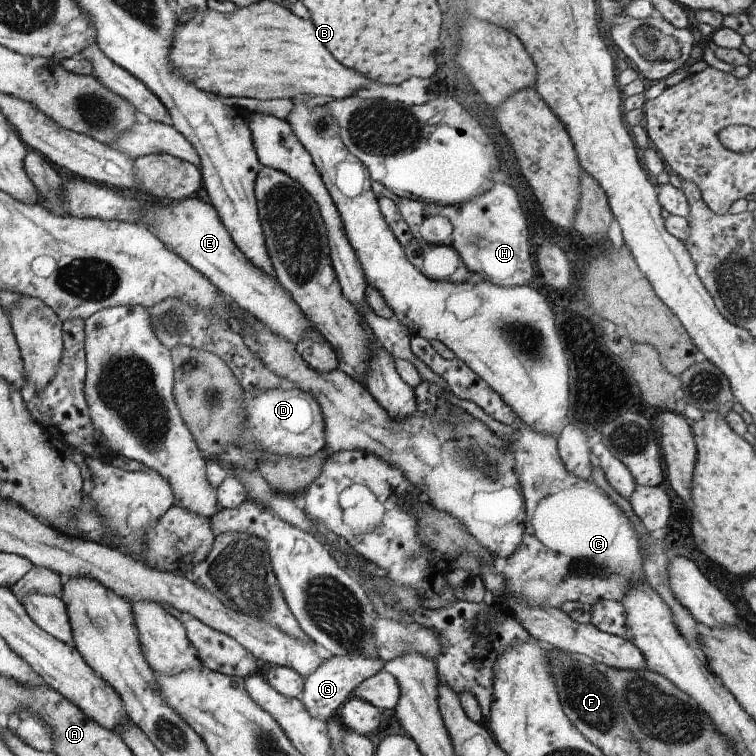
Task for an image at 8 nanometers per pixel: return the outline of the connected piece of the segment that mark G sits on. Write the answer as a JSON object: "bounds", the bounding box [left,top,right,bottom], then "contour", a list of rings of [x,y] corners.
{"bounds":[300,655,385,721],"contour":[[[332,655],[323,660],[321,666],[312,675],[305,678],[300,701],[308,709],[310,716],[322,721],[328,721],[338,715],[339,708],[352,696],[356,686],[367,678],[384,670],[385,661],[378,657],[338,656]]]}

